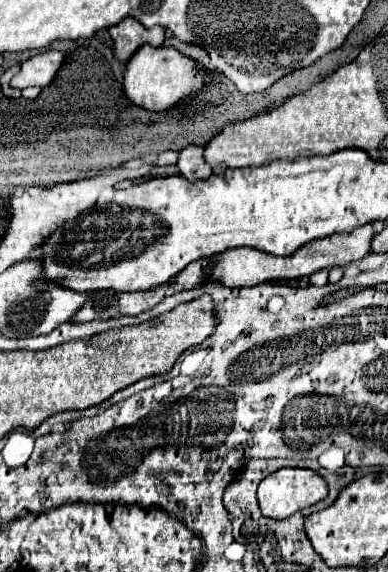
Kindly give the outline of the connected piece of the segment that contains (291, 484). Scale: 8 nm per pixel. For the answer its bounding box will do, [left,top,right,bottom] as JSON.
[257,468,327,520]

